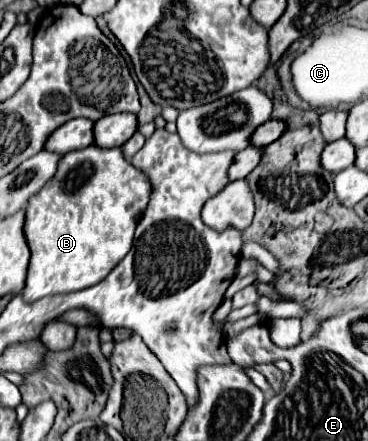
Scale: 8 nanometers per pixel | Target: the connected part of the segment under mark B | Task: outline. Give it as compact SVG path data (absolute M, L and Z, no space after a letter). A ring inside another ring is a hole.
M90 145L86 149L66 153L60 159L56 175L42 187L42 191L32 195L26 207L24 233L32 257L26 287L22 289L22 299L26 303L32 303L46 295L72 293L100 283L130 251L136 223L146 211L150 193L150 179L124 159L122 149L100 149L96 145Z

